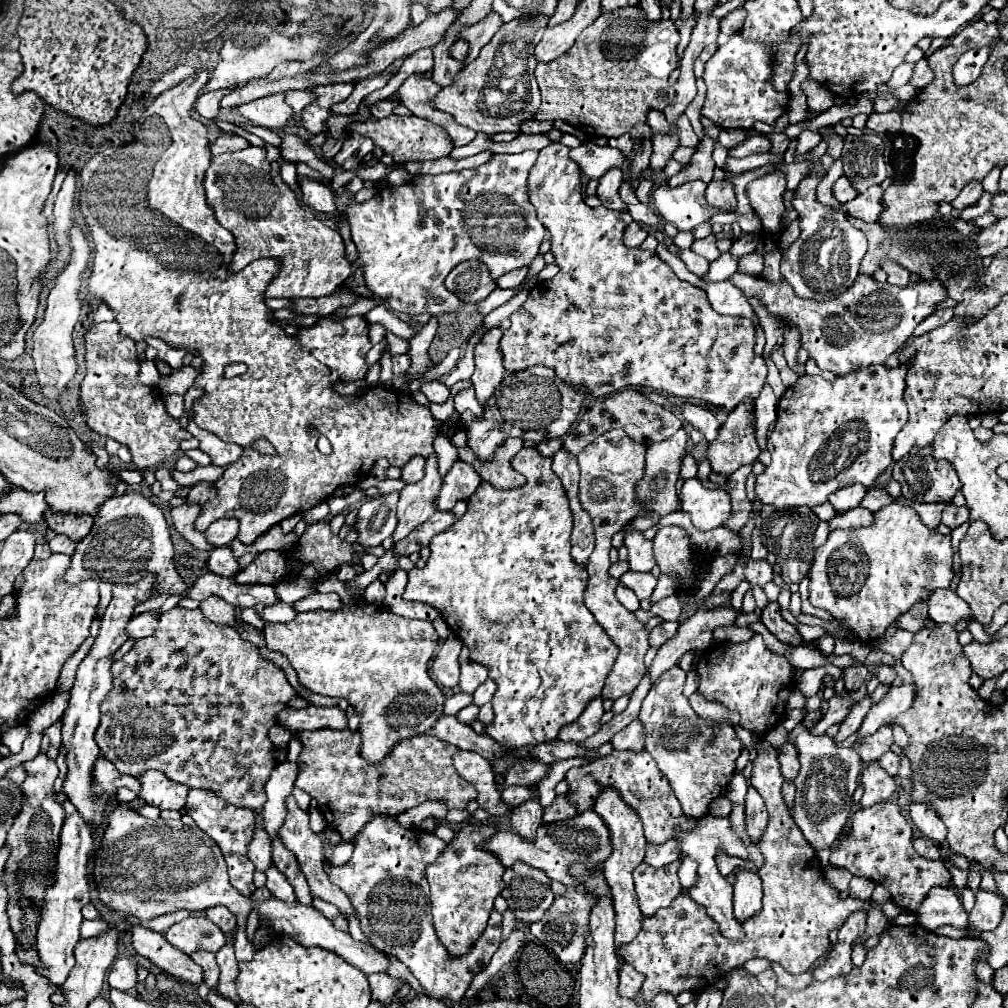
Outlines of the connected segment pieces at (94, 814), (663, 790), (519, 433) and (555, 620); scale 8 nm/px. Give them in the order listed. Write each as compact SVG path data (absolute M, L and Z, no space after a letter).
M147 573L145 577L141 577L137 583L131 585L113 585L113 599L105 609L101 627L99 627L99 635L95 645L91 647L89 655L83 659L83 663L79 665L77 677L75 677L75 685L71 689L71 699L69 699L69 707L63 713L63 747L67 751L67 779L63 785L63 791L67 793L69 801L77 807L77 811L81 811L81 817L91 823L91 827L101 825L103 815L107 811L109 805L109 795L95 793L95 779L93 779L93 767L95 761L99 759L99 745L95 743L95 731L99 727L99 705L105 699L105 695L111 689L111 655L127 641L127 623L133 617L133 611L139 603L147 601L153 591L155 591L155 583L157 583L157 575Z
M643 749L639 753L635 751L613 751L609 757L599 757L587 765L581 767L573 767L567 771L565 779L569 781L569 793L571 799L575 801L579 813L583 813L585 809L589 809L599 793L599 789L603 787L615 787L619 789L621 797L633 807L637 809L637 813L641 815L643 827L645 827L645 837L649 843L665 843L667 839L673 837L675 829L691 829L695 819L685 817L667 777L659 771L657 763L653 761L653 757Z
M535 367L525 369L521 373L505 375L501 385L497 387L497 393L485 403L483 417L475 417L471 413L463 413L461 421L465 423L467 435L469 435L469 447L475 437L475 433L487 433L487 443L503 443L507 437L519 437L529 441L545 441L563 437L571 425L577 419L577 413L581 409L581 403L585 399L585 393L581 389L569 389L555 373L553 369Z
M531 447L531 449L521 449L517 453L517 457L513 457L511 465L513 465L515 471L525 475L525 479L527 479L525 485L521 485L521 487L517 487L513 491L497 491L493 485L483 481L479 485L479 489L469 497L469 507L467 507L465 515L453 527L449 527L447 531L433 537L433 541L429 545L431 557L427 559L425 567L409 571L409 581L407 581L403 597L407 601L423 601L423 603L433 605L441 613L441 617L445 619L445 623L449 625L453 635L461 637L463 643L469 647L471 661L481 663L481 665L485 665L489 669L489 673L491 673L489 677L497 683L497 693L495 693L495 697L491 701L493 711L495 711L495 719L489 725L485 725L485 735L491 737L495 743L499 743L503 749L523 749L523 747L535 747L535 745L539 745L541 741L547 741L547 739L557 739L559 731L565 725L569 725L569 723L573 723L573 721L577 721L581 717L581 713L585 711L589 701L601 697L603 687L605 687L605 679L611 673L611 669L615 665L615 659L619 655L619 647L605 633L605 629L601 629L601 625L595 621L593 613L585 607L583 595L585 595L585 589L587 589L589 575L587 575L585 567L575 563L573 557L571 557L573 513L569 509L569 499L565 495L565 489L563 489L559 477L551 469L551 459L543 457L541 453L537 453L537 449Z

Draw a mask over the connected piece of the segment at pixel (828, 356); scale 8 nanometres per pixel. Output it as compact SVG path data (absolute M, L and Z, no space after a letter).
M737 271L729 281L737 285L745 297L757 297L765 305L769 317L795 325L801 331L801 343L809 357L815 359L821 369L827 369L837 377L885 363L887 357L913 335L913 329L933 313L935 305L947 297L943 285L937 285L937 281L919 281L897 287L887 281L879 283L867 273L859 273L843 295L829 301L799 299L785 279L771 283L763 277Z

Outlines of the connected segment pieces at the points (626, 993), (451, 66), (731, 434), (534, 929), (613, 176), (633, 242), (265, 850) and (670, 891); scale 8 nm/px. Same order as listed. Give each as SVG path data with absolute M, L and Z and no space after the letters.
M623 963L623 967L619 969L619 994L629 999L635 999L641 983L643 983L643 975L639 971L635 971L631 963Z
M449 33L449 37L445 37L445 41L441 41L441 45L433 47L433 55L435 55L435 65L433 65L433 73L431 79L439 85L439 87L449 87L455 81L455 75L461 71L463 65L457 65L457 61L453 61L453 57L449 57L449 45L453 45L453 41L457 39L455 33Z
M741 401L719 427L717 439L709 443L707 459L711 469L721 475L731 475L743 465L751 465L761 449L755 439L753 403Z
M567 889L565 895L557 895L553 905L545 911L543 919L533 923L529 929L533 933L533 937L545 945L547 949L551 949L557 959L561 963L579 963L581 957L585 955L585 945L587 945L587 937L589 937L589 913L591 907L595 905L597 897L593 897L591 893L581 893L577 889Z
M611 169L609 173L605 173L605 177L599 179L597 195L599 195L599 199L605 207L625 211L627 203L619 195L619 181L623 181L623 171L621 169Z
M633 221L633 223L628 225L625 229L623 243L625 243L627 247L639 247L648 235L649 233L645 229L640 227L637 228L636 221Z
M257 815L257 829L255 829L253 841L249 843L247 857L251 859L251 863L255 865L255 869L261 871L261 873L265 873L273 865L273 861L271 861L271 839L263 831L261 815Z
M673 861L661 869L641 863L635 871L635 891L639 897L641 913L653 915L661 907L669 907L671 901L681 893L681 883L677 877L681 861Z

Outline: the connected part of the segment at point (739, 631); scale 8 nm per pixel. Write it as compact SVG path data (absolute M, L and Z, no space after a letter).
M731 625L731 627L717 627L717 629L715 629L715 639L717 639L717 641L739 643L739 641L745 641L745 639L751 639L751 637L753 637L753 631L751 631L749 627Z

